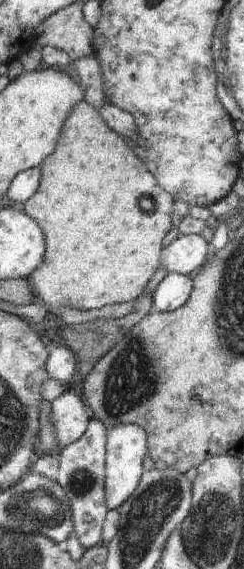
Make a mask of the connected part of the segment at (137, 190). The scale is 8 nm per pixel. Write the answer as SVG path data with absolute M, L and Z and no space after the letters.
M84 100L76 103L74 109L68 113L58 143L54 152L41 164L40 186L35 195L32 195L23 205L20 206L23 213L28 215L41 229L45 236L46 253L42 263L32 271L28 279L37 301L46 306L50 311L58 307L71 307L80 311L92 311L100 309L106 305L120 304L136 300L145 291L148 282L160 266L160 253L162 253L162 241L172 226L172 206L174 200L166 191L163 191L145 166L145 161L138 159L133 149L128 147L126 141L112 131L100 117L99 113Z

